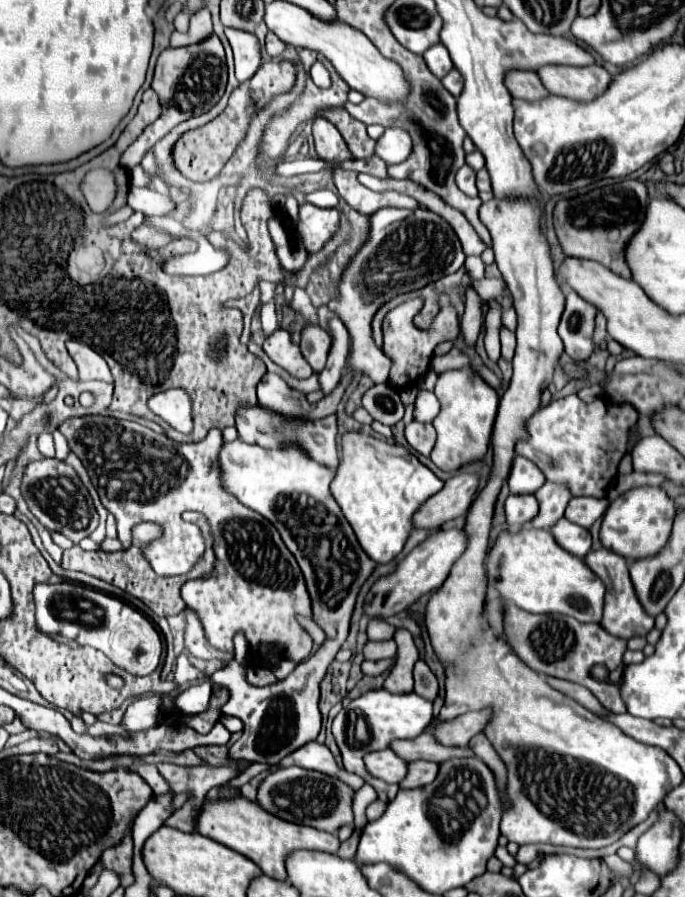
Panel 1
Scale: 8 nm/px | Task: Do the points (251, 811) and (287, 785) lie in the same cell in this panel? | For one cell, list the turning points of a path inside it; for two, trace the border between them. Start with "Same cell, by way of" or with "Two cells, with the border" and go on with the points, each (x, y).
Two cells, with the border (257, 800), (266, 811), (276, 815), (276, 817), (281, 817), (295, 824), (307, 825), (323, 832), (336, 834)

